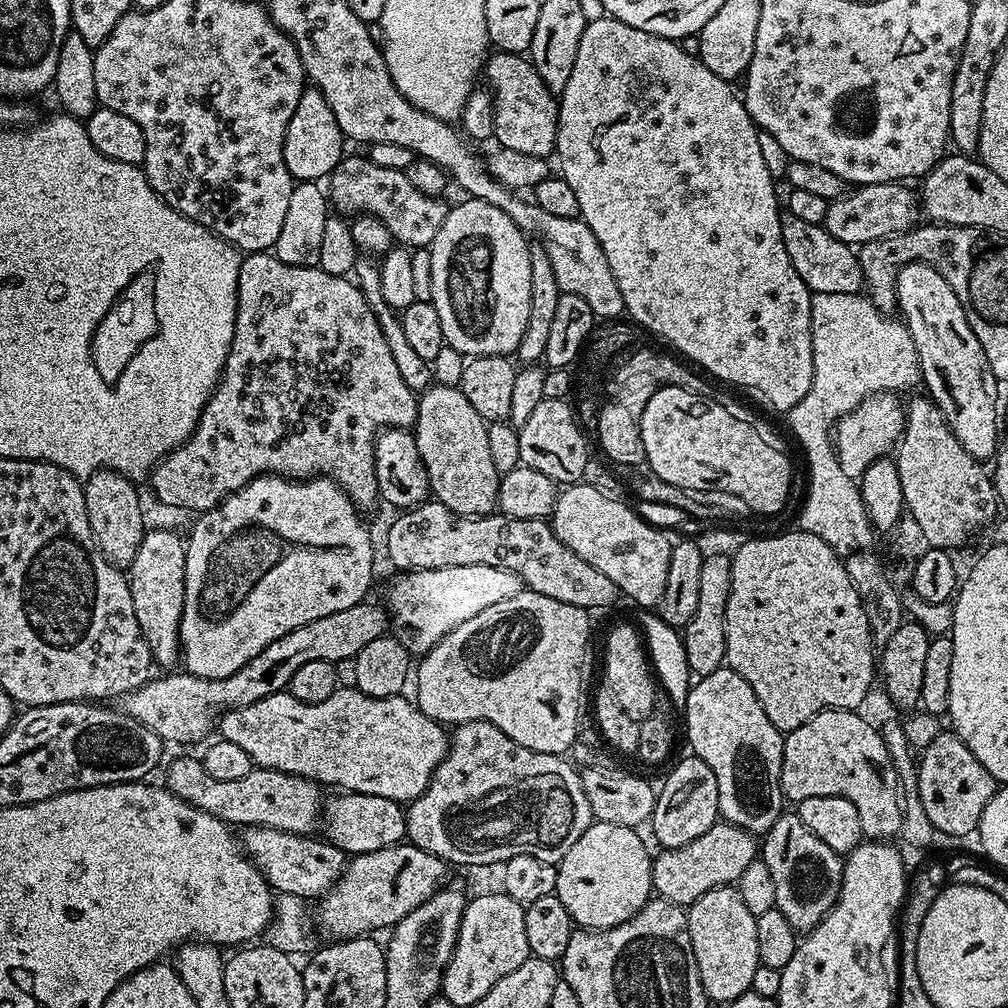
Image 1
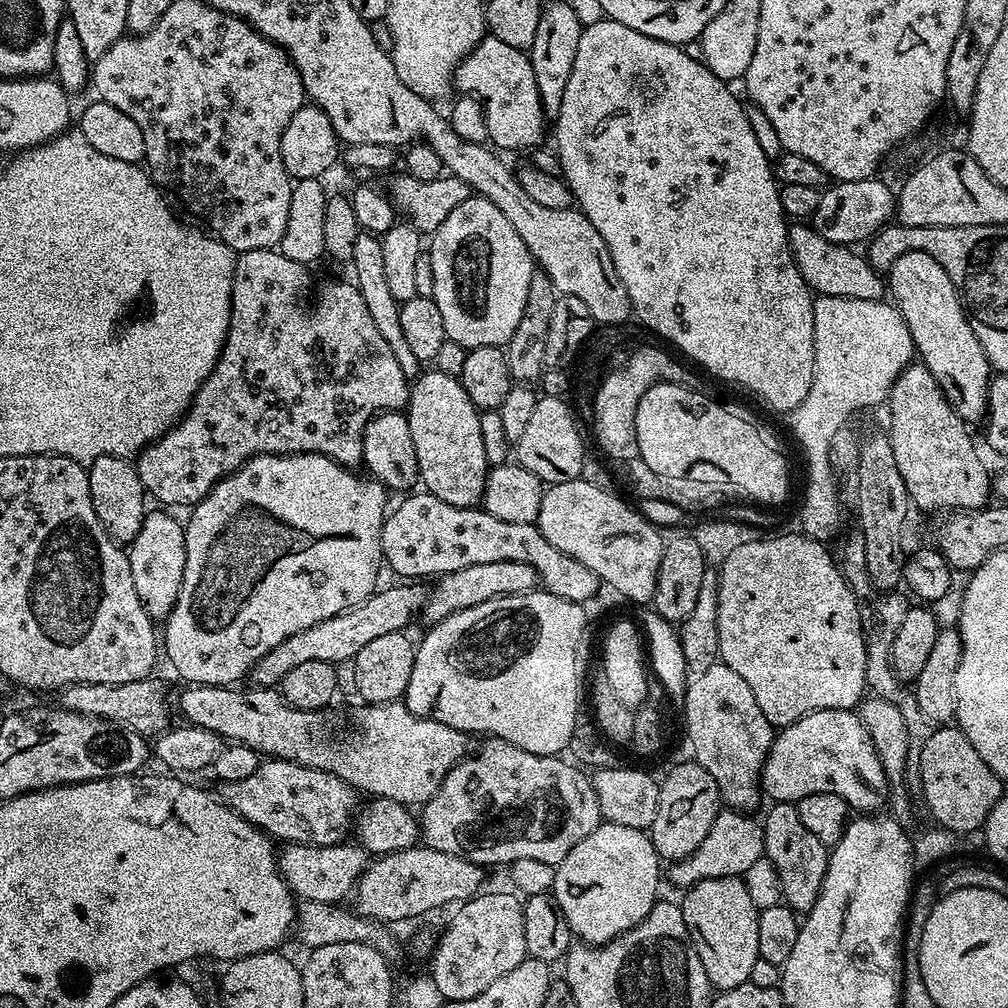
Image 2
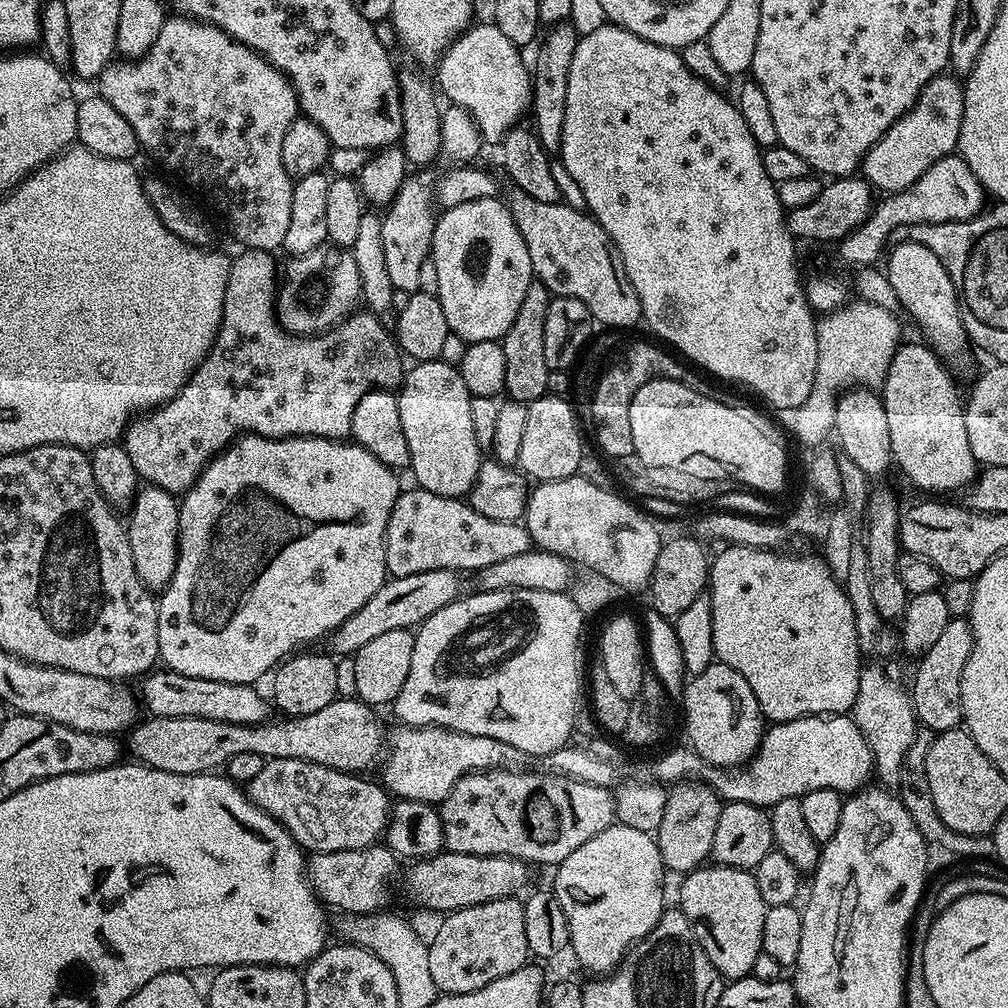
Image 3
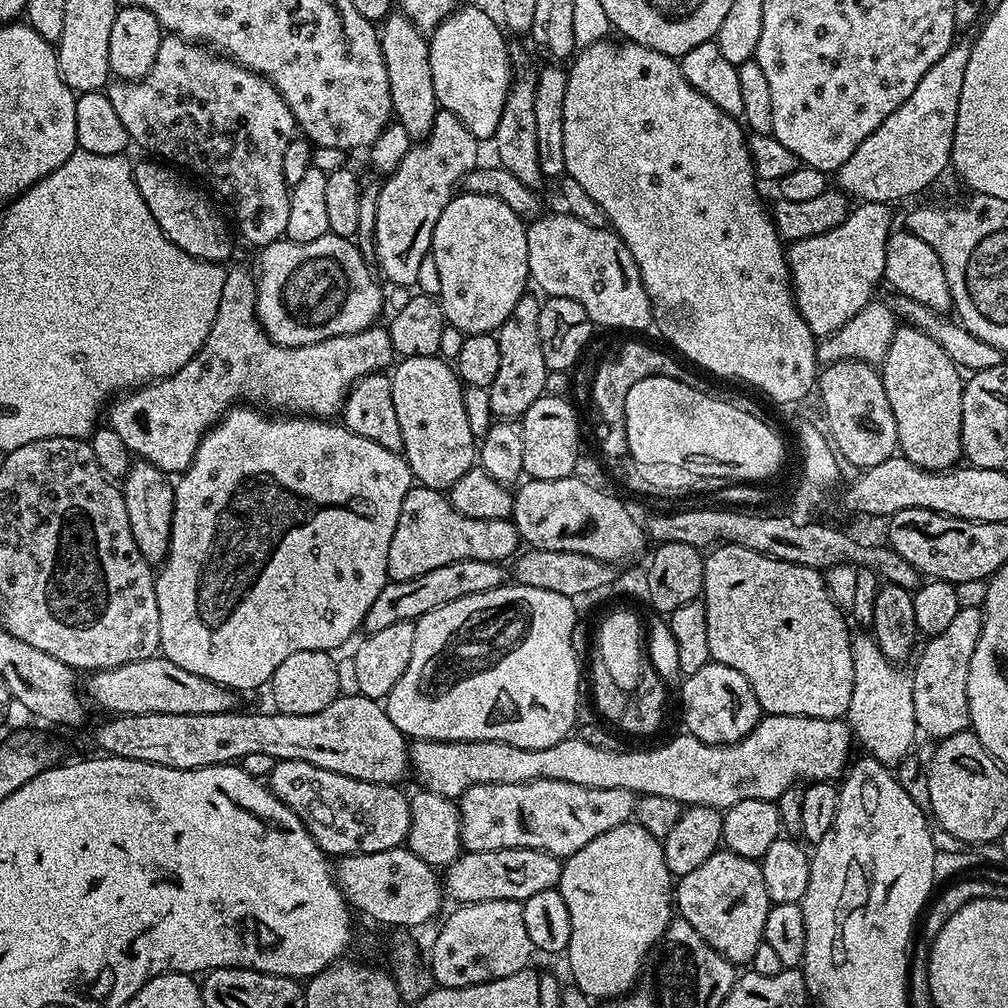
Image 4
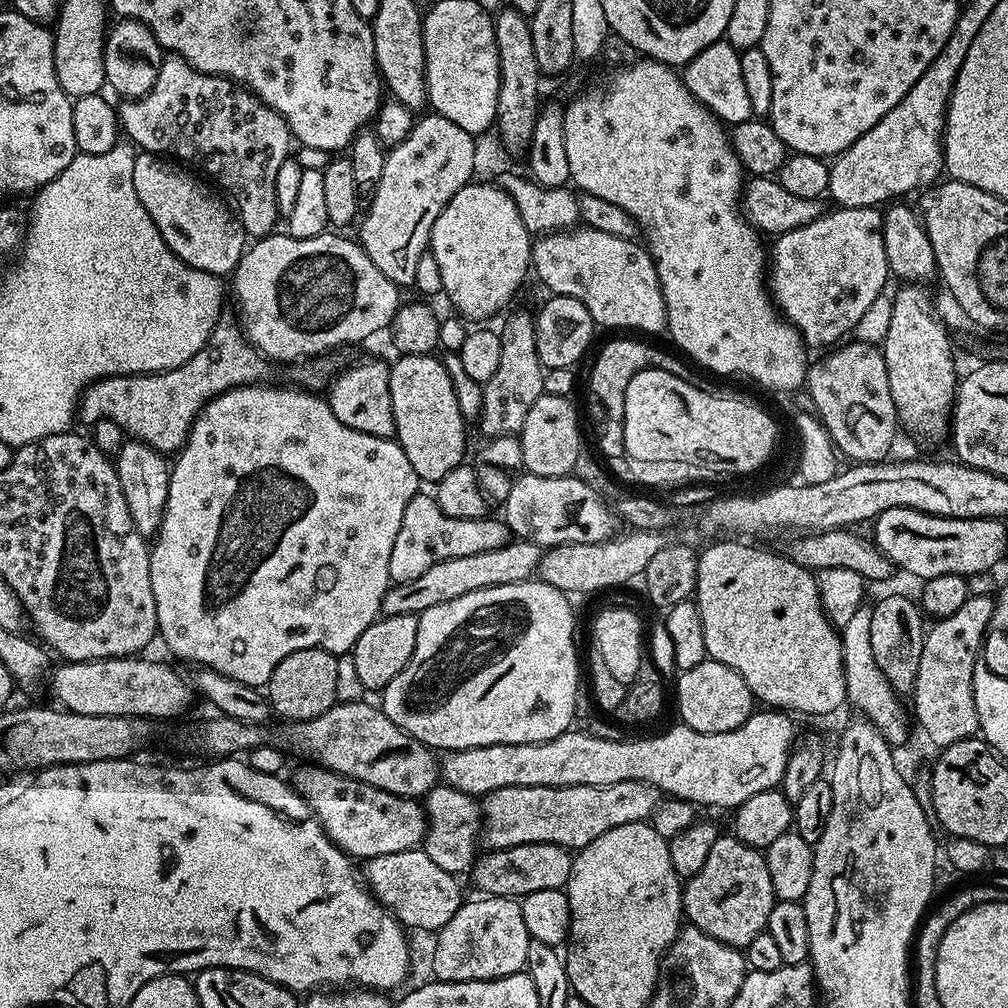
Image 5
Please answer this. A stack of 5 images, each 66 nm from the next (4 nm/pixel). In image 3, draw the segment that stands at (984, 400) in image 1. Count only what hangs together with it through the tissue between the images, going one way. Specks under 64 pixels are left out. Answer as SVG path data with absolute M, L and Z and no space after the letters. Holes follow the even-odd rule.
M902 242L892 244L887 256L886 273L890 285L894 286L903 311L907 314L909 312L924 331L923 339L927 341L932 351L941 358L962 355L964 347L969 347L970 341L968 331L964 329L960 317L960 299L956 297L956 287L946 266L938 262L934 250L918 246L918 242Z

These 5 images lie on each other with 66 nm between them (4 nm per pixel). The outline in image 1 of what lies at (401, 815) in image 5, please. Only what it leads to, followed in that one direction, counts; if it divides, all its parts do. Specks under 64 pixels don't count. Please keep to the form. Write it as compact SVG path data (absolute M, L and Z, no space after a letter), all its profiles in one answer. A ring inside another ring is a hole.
M180 756L169 766L166 787L178 798L198 806L198 810L206 810L206 814L214 814L229 826L240 824L244 828L273 828L299 836L317 831L326 803L326 796L320 793L323 792L321 785L304 776L256 766L250 774L234 782L219 780L206 774L203 763L192 756Z

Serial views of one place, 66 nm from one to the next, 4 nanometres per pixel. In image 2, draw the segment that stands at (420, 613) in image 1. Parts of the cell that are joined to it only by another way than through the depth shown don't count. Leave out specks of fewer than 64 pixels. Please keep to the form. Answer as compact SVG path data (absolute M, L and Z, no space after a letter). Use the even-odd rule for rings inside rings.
M482 562L441 576L435 584L436 589L427 593L423 611L432 622L444 620L451 612L493 600L495 596L521 596L524 592L537 591L538 577L534 566L526 566L526 562Z

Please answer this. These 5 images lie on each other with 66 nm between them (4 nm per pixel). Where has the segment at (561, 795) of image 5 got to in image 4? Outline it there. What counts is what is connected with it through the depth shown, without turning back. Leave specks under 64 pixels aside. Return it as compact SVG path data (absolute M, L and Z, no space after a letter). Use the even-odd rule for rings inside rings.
M557 780L470 786L458 798L460 842L464 852L529 848L567 858L598 838L598 834L629 823L636 802L633 793L621 788L587 788Z

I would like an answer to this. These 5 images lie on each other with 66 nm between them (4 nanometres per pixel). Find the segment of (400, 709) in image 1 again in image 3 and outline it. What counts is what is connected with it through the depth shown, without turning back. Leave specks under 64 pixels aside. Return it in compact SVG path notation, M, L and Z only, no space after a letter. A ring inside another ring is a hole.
M153 670L143 677L144 685L138 688L142 704L151 715L174 718L214 718L218 722L235 724L262 724L269 719L270 704L250 684L231 684L206 678L190 678L171 670ZM396 726L386 740L382 783L393 797L439 806L450 790L454 790L458 778L471 772L487 772L490 768L516 770L525 760L524 753L506 742L498 742L498 738L462 734L449 728Z

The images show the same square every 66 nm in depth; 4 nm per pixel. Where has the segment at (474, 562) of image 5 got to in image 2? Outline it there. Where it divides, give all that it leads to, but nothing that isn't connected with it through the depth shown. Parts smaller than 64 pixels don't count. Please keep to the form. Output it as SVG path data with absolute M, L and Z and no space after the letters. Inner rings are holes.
M396 582L393 588L381 587L368 599L353 608L347 608L342 614L334 614L334 618L326 618L326 622L318 622L310 626L310 630L298 630L298 634L290 634L286 642L274 646L254 665L250 673L253 685L261 688L276 688L290 674L290 670L304 665L306 662L330 662L338 665L346 659L355 660L358 650L362 650L373 638L403 632L408 623L424 611L426 588L420 582Z

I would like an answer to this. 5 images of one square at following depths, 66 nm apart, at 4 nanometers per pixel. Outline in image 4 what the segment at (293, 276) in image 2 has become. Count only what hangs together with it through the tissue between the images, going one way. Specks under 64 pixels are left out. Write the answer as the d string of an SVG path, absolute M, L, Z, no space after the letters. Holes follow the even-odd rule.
M228 268L224 274L222 282L222 298L218 302L218 310L216 317L211 326L208 327L208 333L204 339L204 344L198 350L198 354L194 354L194 358L190 358L190 362L186 362L186 366L182 366L182 370L178 370L173 376L162 380L154 380L151 384L146 384L138 388L133 388L123 394L117 395L115 399L107 405L106 420L107 423L118 434L118 438L122 438L126 450L133 457L150 462L163 472L169 474L179 474L185 472L190 466L190 462L194 458L194 454L200 445L200 439L211 430L220 417L228 411L229 408L236 405L255 406L257 409L264 410L283 410L288 414L303 414L313 418L336 418L341 415L344 399L348 397L348 389L353 384L357 384L363 376L369 376L375 372L384 372L391 369L394 364L394 353L392 351L392 343L388 337L388 329L384 326L373 326L362 330L356 334L342 334L338 338L326 338L326 342L314 342L310 346L298 346L297 348L287 348L281 344L276 344L267 334L264 333L264 327L256 321L256 277L250 271L244 268Z

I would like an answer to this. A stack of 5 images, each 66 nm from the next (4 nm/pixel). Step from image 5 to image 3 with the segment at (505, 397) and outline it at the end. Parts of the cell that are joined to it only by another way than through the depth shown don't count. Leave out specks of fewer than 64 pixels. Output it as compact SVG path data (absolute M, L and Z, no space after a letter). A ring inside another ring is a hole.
M534 282L522 294L522 306L514 318L514 326L506 330L504 353L506 354L506 382L504 392L509 401L518 404L531 404L532 401L548 392L548 374L546 366L546 310L553 295L546 285Z

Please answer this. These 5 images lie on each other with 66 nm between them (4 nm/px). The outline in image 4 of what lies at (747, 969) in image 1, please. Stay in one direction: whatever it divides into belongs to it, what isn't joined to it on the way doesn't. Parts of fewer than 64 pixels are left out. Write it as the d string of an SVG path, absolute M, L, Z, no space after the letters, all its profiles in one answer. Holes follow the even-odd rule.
M717 850L702 866L690 870L690 874L679 877L674 884L674 908L679 919L690 922L698 934L711 948L718 950L718 954L726 957L731 964L747 965L754 958L754 950L764 943L764 927L770 901L766 894L766 881L762 878L759 863L750 858L742 858L738 854L727 850Z

